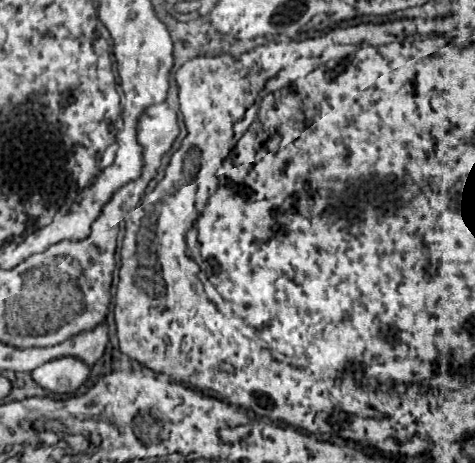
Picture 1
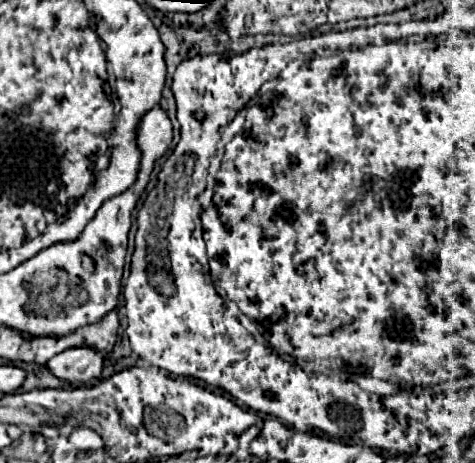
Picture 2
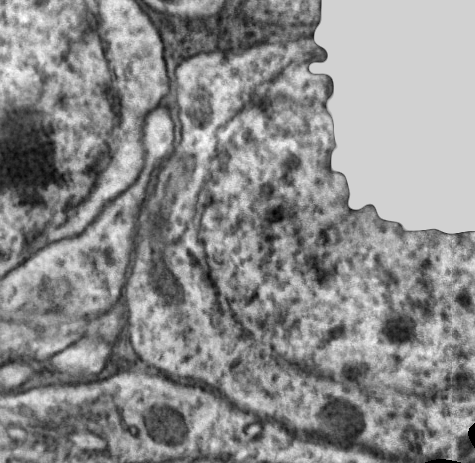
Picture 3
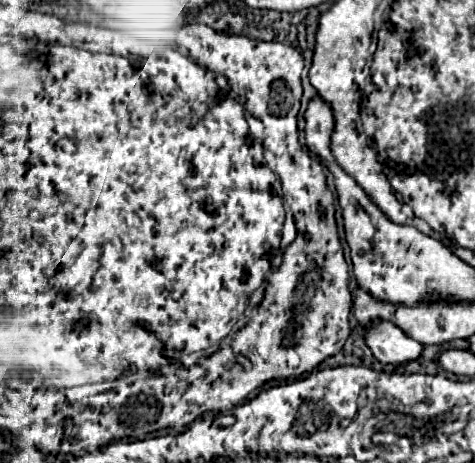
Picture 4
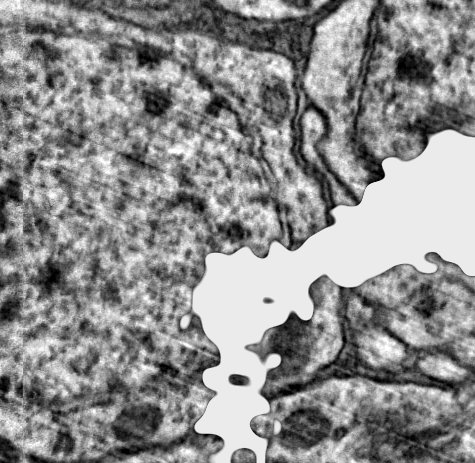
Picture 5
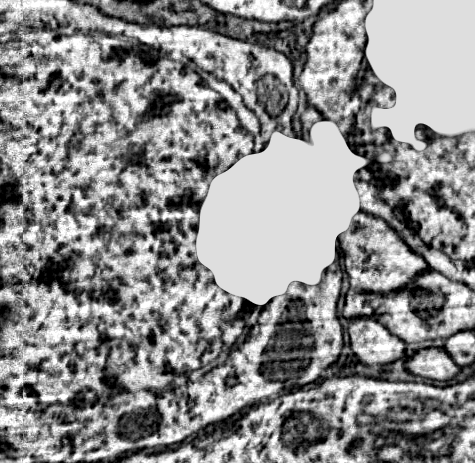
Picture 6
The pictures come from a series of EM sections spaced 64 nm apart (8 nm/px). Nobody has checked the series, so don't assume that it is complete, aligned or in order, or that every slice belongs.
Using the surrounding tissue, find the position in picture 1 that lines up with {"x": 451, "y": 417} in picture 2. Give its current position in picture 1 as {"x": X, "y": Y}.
{"x": 442, "y": 422}

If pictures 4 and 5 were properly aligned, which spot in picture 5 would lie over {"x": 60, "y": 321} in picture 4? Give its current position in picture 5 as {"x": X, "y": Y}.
{"x": 55, "y": 330}

